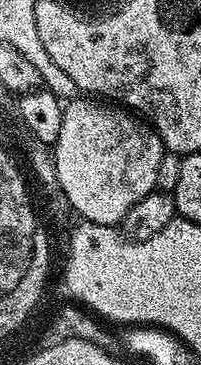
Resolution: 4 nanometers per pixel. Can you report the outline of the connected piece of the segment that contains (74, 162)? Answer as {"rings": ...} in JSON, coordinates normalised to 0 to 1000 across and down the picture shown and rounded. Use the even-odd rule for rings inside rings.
{"rings":[[[393,266],[353,271],[313,290],[313,332],[299,345],[299,364],[284,386],[259,395],[259,422],[269,430],[269,460],[279,463],[279,485],[294,488],[299,515],[333,532],[348,553],[348,578],[388,586],[433,611],[493,611],[522,622],[562,622],[602,614],[607,600],[657,573],[657,562],[677,562],[716,540],[736,540],[751,523],[781,515],[776,474],[796,474],[796,430],[816,419],[806,378],[771,364],[766,351],[731,342],[701,323],[672,321],[642,301],[612,299],[587,288],[552,288],[527,277],[493,277],[468,266]]]}

